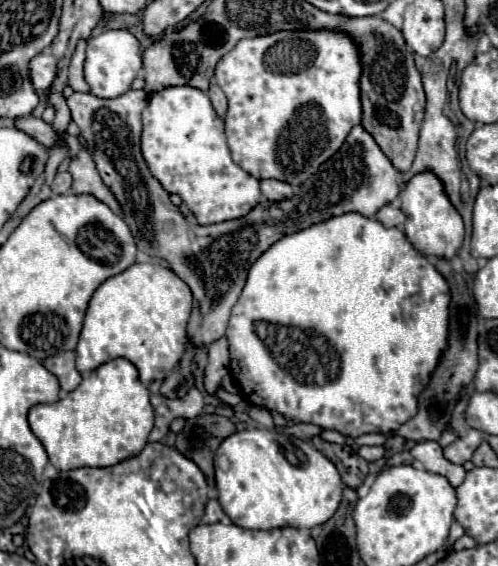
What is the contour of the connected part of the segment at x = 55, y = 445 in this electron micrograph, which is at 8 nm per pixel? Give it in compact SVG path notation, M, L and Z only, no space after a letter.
M112 359L86 375L82 383L58 403L34 405L28 413L28 423L58 471L70 471L76 467L110 467L144 449L148 433L154 427L154 409L150 405L148 389L138 379L136 367L128 359Z

